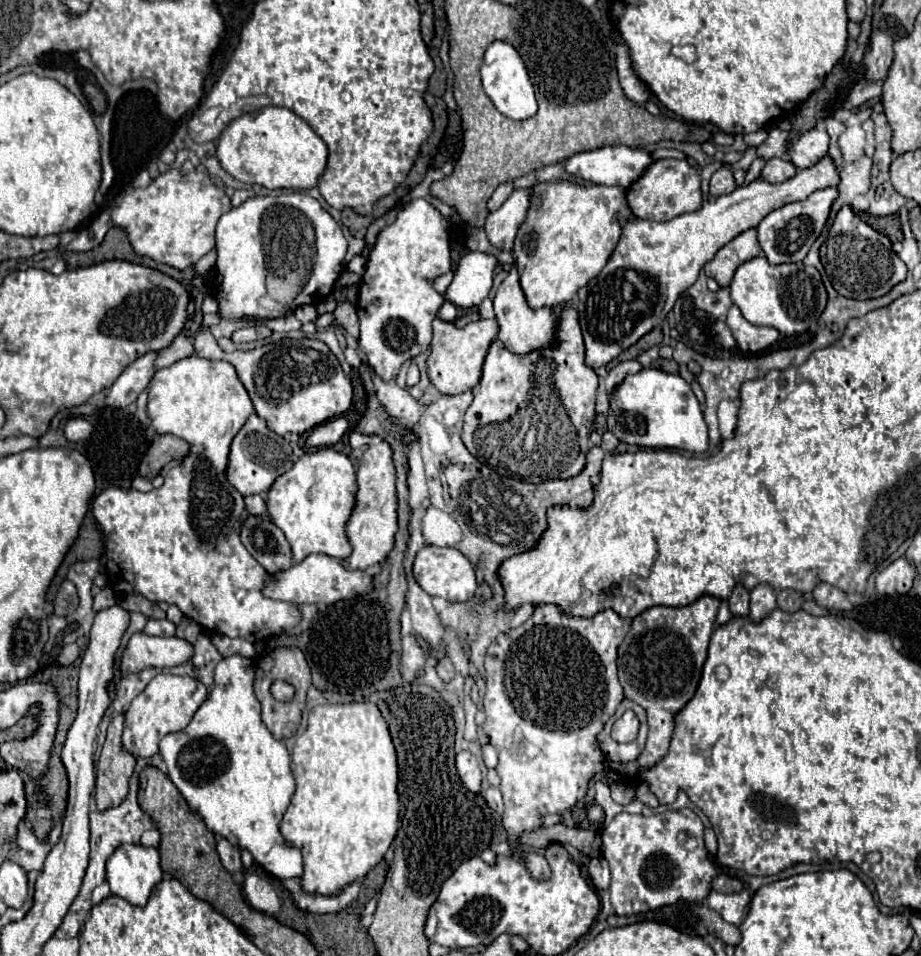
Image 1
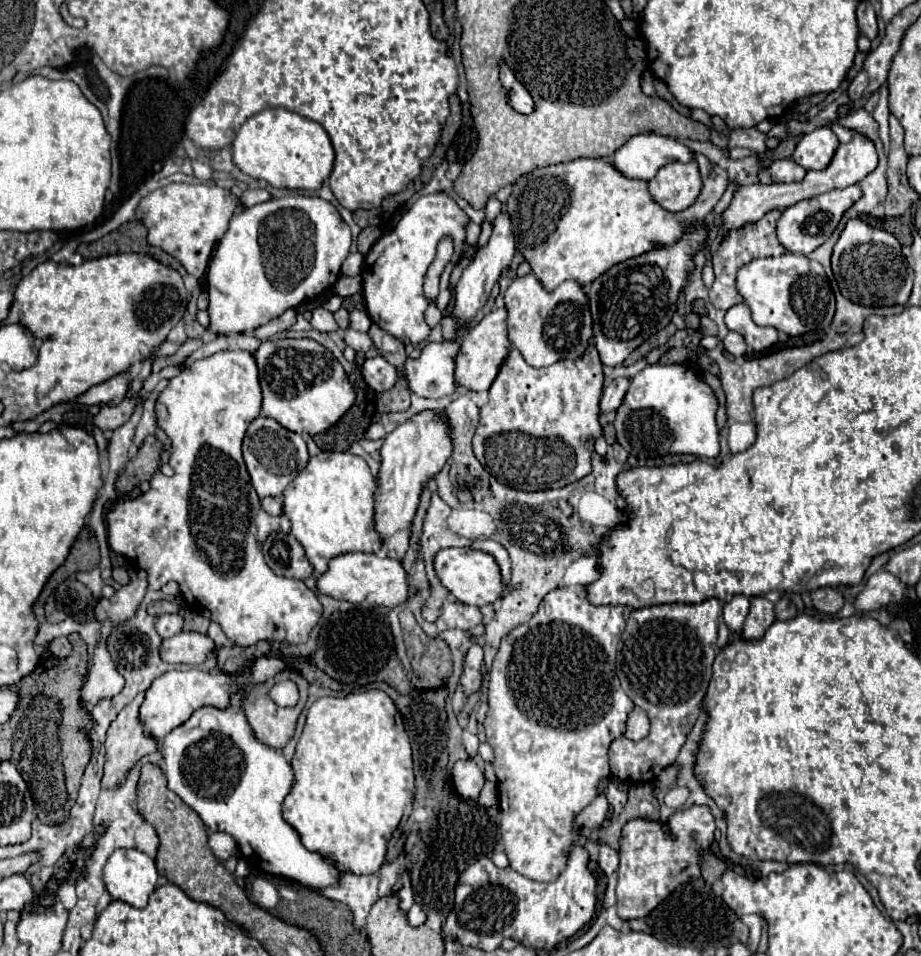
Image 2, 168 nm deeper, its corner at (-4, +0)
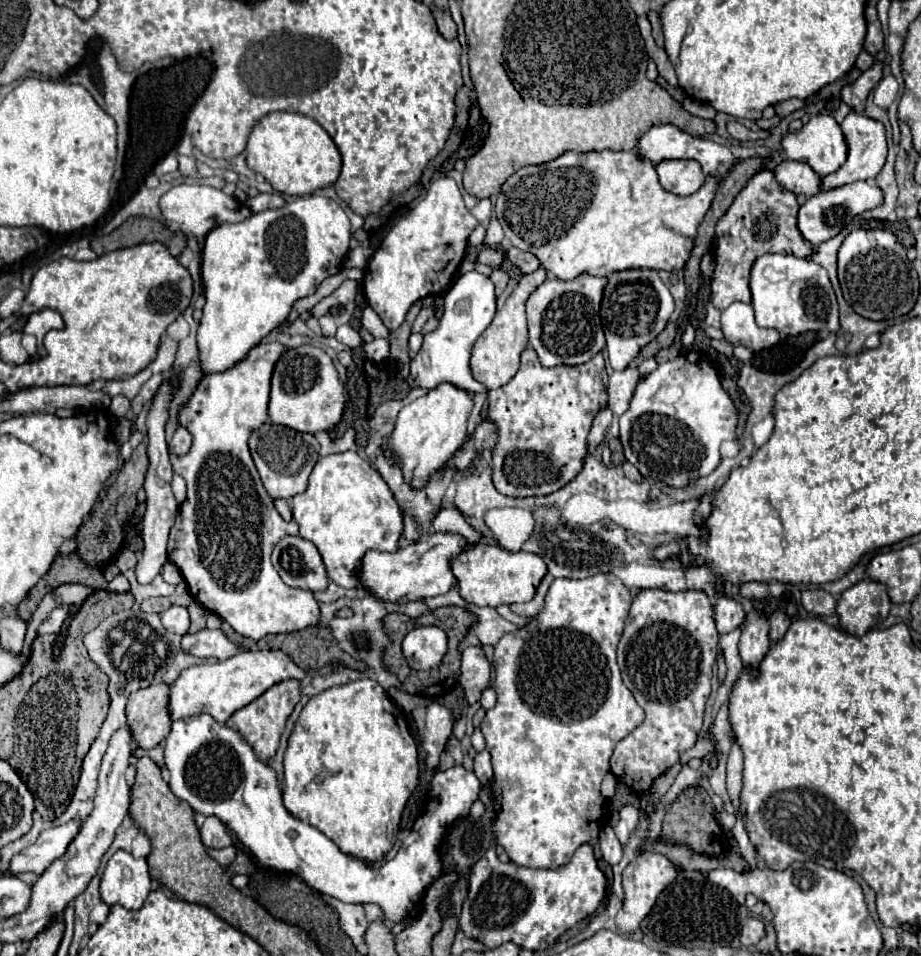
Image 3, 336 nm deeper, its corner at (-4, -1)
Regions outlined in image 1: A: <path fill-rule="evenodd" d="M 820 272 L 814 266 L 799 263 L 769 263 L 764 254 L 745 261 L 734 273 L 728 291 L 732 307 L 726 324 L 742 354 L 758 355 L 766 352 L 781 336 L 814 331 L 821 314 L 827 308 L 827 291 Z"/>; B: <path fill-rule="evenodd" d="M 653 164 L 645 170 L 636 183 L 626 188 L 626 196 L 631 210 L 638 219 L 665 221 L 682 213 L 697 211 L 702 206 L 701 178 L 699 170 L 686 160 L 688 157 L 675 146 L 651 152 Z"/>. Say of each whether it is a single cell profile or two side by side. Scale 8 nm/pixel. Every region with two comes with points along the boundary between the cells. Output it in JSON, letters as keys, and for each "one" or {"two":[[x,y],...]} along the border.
{"A":{"two":[[732,304],[753,324],[772,326],[781,335]]},"B":{"two":[[685,160],[672,157],[659,158],[654,161]]}}

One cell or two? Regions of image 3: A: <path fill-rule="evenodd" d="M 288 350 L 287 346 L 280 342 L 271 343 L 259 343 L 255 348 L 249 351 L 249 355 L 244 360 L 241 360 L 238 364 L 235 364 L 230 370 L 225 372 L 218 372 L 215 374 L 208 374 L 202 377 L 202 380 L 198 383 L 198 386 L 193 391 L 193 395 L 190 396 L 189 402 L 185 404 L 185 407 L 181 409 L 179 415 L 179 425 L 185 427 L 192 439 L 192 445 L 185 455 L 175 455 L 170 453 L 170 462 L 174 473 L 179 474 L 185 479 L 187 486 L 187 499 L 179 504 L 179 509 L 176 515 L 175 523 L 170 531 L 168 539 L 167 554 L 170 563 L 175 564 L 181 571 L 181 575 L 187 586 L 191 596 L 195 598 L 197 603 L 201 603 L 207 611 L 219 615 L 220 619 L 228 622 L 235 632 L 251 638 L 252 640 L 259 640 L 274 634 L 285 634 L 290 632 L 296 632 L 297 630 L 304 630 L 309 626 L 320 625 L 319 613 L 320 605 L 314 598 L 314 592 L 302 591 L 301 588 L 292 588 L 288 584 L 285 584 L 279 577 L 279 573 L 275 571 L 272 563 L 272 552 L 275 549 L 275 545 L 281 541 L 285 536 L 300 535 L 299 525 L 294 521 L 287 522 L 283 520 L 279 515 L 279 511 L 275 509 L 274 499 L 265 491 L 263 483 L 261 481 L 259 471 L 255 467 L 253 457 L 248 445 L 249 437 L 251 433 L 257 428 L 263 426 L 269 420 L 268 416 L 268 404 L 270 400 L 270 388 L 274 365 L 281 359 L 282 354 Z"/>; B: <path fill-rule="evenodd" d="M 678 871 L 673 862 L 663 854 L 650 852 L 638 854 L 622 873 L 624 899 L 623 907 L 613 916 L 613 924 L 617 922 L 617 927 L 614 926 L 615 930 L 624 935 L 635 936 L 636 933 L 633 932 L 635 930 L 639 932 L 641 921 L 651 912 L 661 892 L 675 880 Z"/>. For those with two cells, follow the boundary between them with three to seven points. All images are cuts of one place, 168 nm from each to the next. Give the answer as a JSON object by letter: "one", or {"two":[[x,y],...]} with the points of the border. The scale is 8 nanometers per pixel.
{"A":"one","B":"one"}

